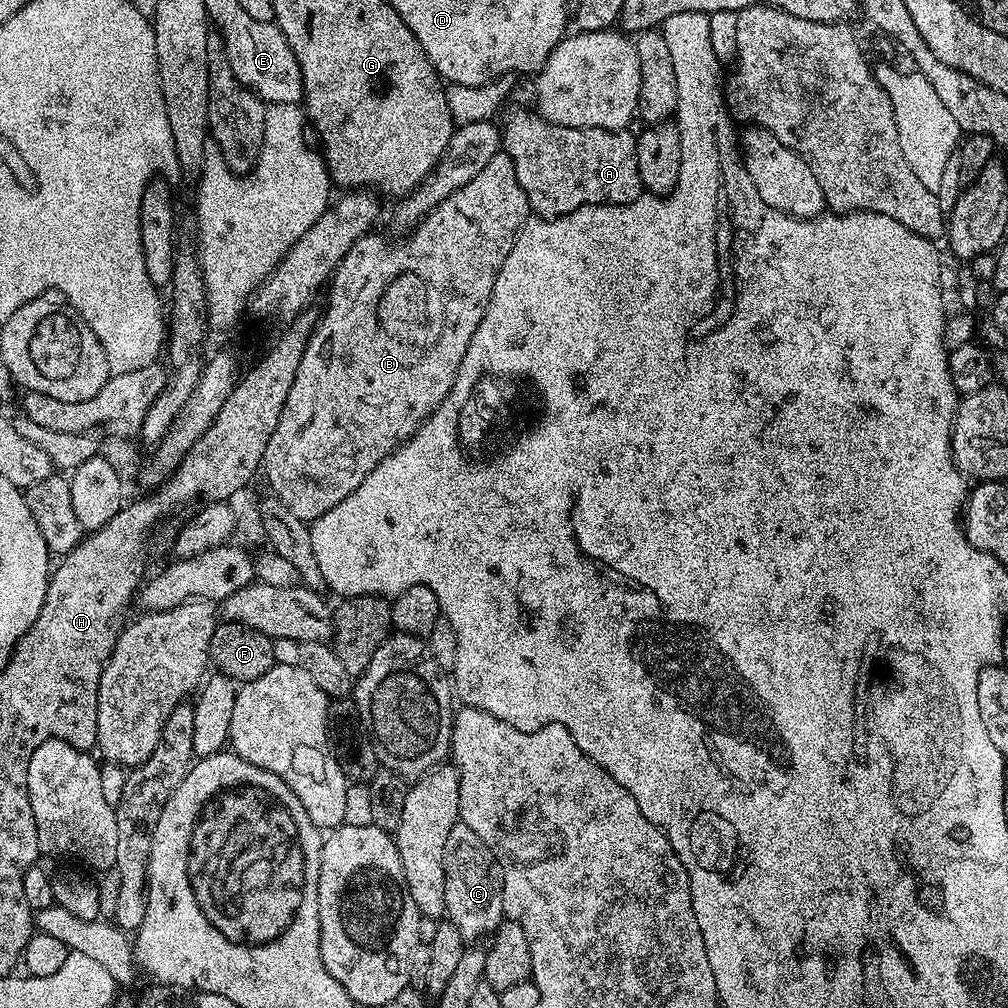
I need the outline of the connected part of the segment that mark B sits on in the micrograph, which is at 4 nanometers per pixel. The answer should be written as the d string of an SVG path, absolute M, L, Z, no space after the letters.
M501 150L466 182L464 188L459 188L446 202L442 202L431 216L424 217L415 228L411 229L409 238L405 244L388 244L384 236L369 234L358 238L354 246L342 258L342 262L336 267L332 274L330 283L327 285L328 305L324 308L324 313L319 313L316 329L310 334L306 342L306 350L302 354L302 363L298 365L298 374L294 378L294 386L290 386L290 394L286 398L286 406L282 406L282 414L278 418L278 426L274 434L270 434L270 442L266 446L264 455L263 471L268 471L268 484L271 491L286 506L290 506L290 511L298 514L298 518L306 521L314 521L326 510L330 510L338 502L342 502L347 496L354 491L382 462L391 452L395 452L401 444L406 443L412 435L423 426L424 421L429 420L438 410L438 406L448 397L450 390L456 381L456 375L460 369L462 358L466 358L466 346L470 346L470 338L474 338L474 330L482 322L482 318L488 309L488 303L494 290L494 282L498 278L498 270L502 270L502 262L506 262L506 254L514 246L516 236L520 233L521 228L528 223L530 219L530 209L528 199L518 186L518 178L514 172L514 162L508 157L507 152Z

